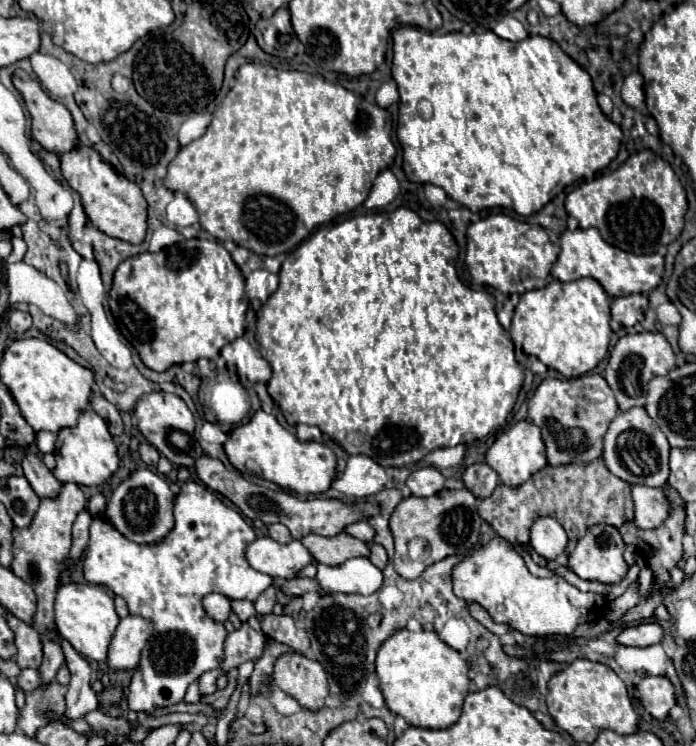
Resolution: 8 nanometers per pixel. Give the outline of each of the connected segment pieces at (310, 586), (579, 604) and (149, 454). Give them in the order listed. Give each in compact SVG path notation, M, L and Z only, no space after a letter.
M300 576L282 582L282 584L280 584L280 590L282 590L286 596L302 596L304 592L310 592L310 590L322 592L322 590L318 588L316 580L312 580L312 578L300 578Z
M496 536L488 544L476 548L468 558L452 568L454 594L466 602L476 602L488 610L494 622L510 624L514 630L530 636L572 634L576 626L598 620L608 604L602 596L580 592L562 576L536 578L526 568L524 558L510 542Z
M142 442L142 444L140 444L140 448L138 448L138 452L140 452L140 458L142 458L142 462L144 462L144 464L148 464L148 466L156 466L156 462L158 462L160 454L158 454L158 450L156 450L152 444Z

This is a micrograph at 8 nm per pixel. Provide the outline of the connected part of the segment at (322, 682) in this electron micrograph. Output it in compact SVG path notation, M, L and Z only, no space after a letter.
M298 652L284 654L274 666L272 680L280 690L298 700L302 708L324 708L324 700L328 696L328 682L320 662L314 662Z

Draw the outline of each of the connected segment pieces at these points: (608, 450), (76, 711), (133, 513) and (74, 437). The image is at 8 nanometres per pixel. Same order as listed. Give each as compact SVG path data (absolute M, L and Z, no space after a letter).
M630 408L612 420L604 436L602 458L612 474L630 484L662 486L668 480L668 452L670 444L658 424L644 412L644 408Z
M62 640L66 664L70 668L72 680L68 684L66 692L66 712L64 718L68 722L74 722L78 718L84 718L88 712L96 710L96 694L90 688L90 664L86 658L82 658L70 644L68 640Z
M136 470L128 480L124 480L112 494L106 506L106 520L128 540L136 544L158 544L164 536L174 528L174 492L170 490L168 482L148 470Z
M92 408L80 416L76 428L62 428L58 432L54 476L60 482L74 482L78 486L88 486L88 488L102 486L106 480L114 476L118 466L120 466L120 456L112 436L108 434L108 426Z

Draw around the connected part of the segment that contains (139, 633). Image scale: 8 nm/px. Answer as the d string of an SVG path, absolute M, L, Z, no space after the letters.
M128 614L126 618L122 618L110 644L108 666L112 670L136 668L140 664L142 648L146 646L150 636L152 636L150 620L134 614Z

